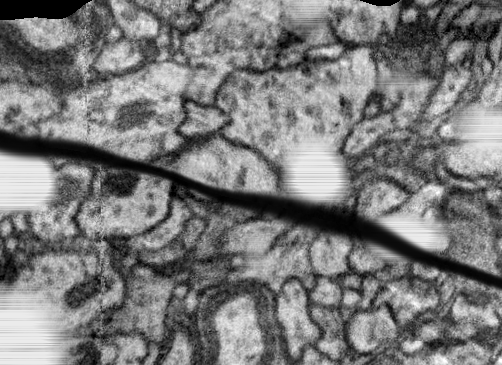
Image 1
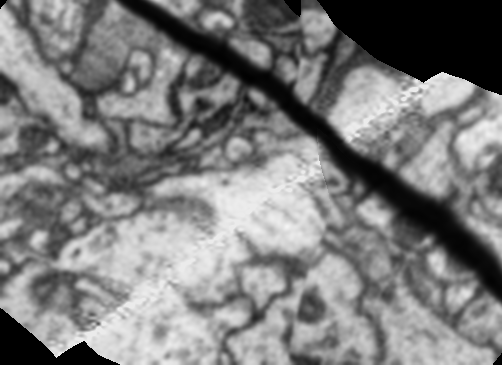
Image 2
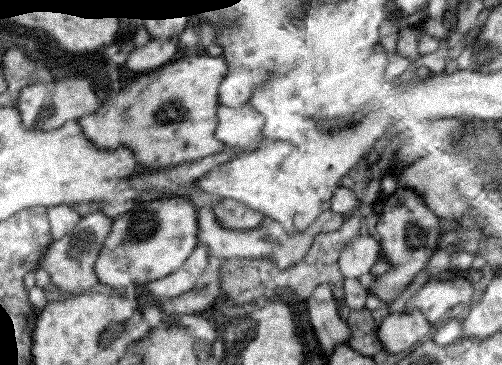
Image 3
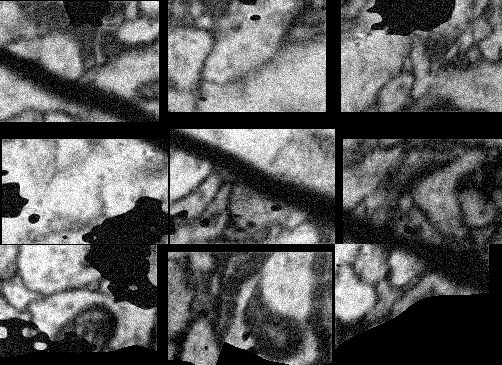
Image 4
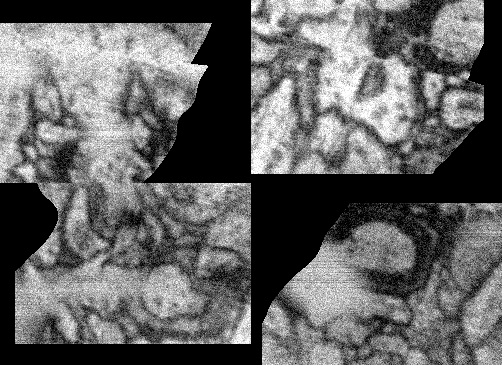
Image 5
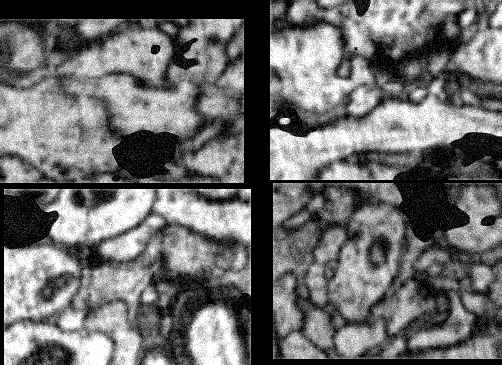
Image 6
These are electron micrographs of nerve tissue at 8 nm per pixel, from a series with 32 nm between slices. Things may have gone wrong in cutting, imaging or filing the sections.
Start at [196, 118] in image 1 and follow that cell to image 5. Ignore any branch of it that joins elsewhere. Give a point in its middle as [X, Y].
[329, 130]

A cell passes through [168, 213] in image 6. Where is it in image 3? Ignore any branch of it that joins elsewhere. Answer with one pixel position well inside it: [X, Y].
[229, 244]

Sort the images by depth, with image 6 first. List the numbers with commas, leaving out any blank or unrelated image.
6, 5, 4, 3, 2, 1

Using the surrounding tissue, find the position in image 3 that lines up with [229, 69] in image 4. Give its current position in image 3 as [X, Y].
[247, 93]

